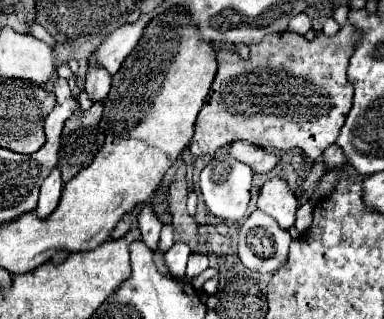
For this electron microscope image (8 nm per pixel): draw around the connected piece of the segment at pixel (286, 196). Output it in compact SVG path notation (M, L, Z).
M272 178L264 184L258 196L258 208L272 216L280 228L290 230L296 220L296 210L298 210L298 200L294 192L288 188L288 184L280 178Z

